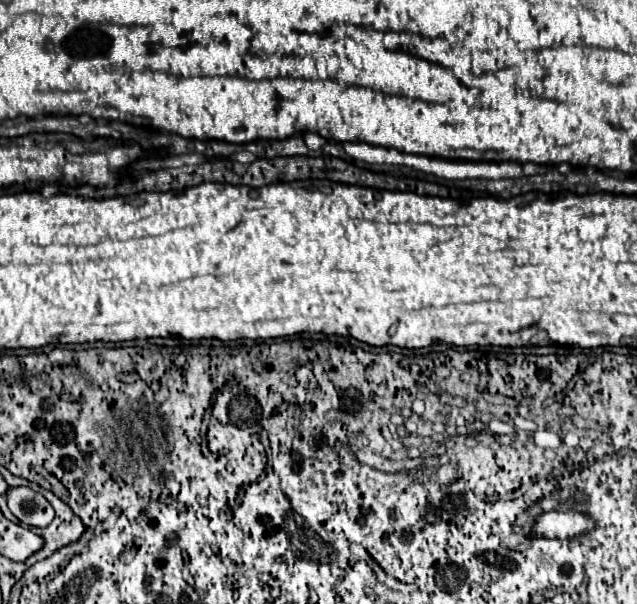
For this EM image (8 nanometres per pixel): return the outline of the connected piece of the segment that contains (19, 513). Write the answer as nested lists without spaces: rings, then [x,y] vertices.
[[[9,488],[7,504],[21,524],[47,528],[53,520],[51,504],[43,498],[43,494],[33,492],[31,488]]]

